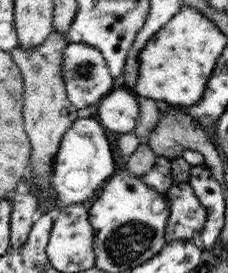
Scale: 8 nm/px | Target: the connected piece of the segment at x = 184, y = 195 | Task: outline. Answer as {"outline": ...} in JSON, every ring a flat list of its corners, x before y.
{"outline":[[174,182,164,194,170,206,165,244,183,240,197,241,206,223,206,208,200,204,189,182]]}

